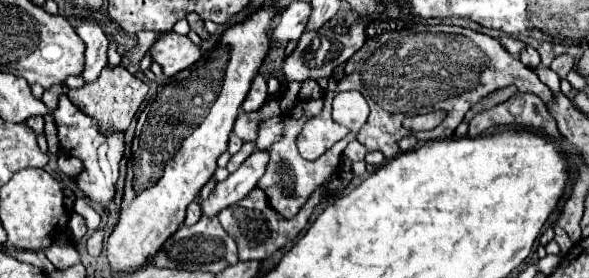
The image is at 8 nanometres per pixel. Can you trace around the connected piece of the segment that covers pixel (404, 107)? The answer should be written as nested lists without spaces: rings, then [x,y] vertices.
[[[415,25],[407,31],[401,29],[375,35],[363,45],[363,53],[355,53],[347,61],[345,73],[339,79],[335,91],[323,97],[325,103],[321,113],[309,119],[303,131],[297,135],[297,147],[301,157],[317,159],[333,143],[347,135],[347,129],[331,119],[331,101],[339,91],[357,89],[369,103],[371,113],[361,131],[357,133],[357,141],[365,145],[367,151],[397,155],[399,139],[409,135],[409,131],[401,125],[403,119],[429,111],[443,111],[445,121],[433,131],[417,133],[417,139],[447,139],[453,137],[455,127],[463,121],[465,113],[473,107],[473,103],[507,85],[517,85],[521,93],[535,93],[545,103],[553,99],[551,89],[539,81],[533,69],[511,57],[497,39],[477,33],[473,29],[453,25]]]

